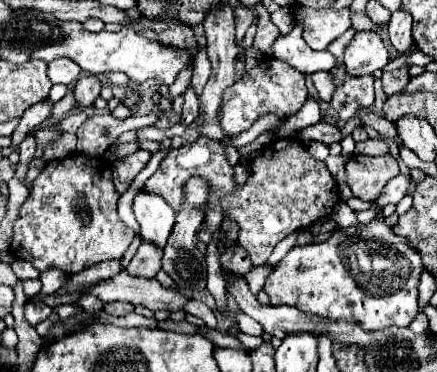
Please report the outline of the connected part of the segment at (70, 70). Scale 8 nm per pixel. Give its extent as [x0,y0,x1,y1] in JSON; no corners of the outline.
[48,59,80,85]

